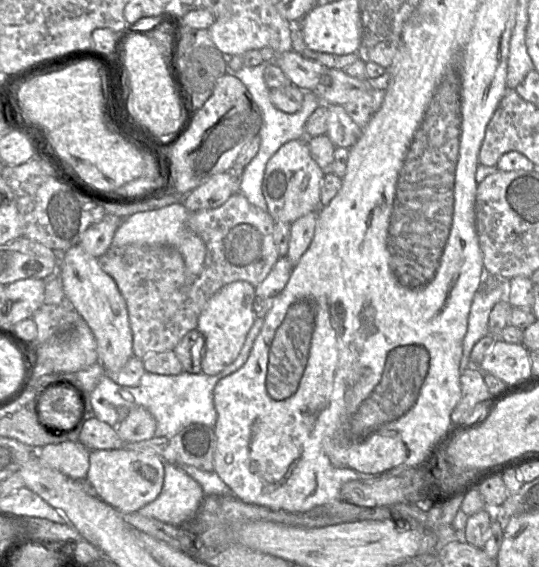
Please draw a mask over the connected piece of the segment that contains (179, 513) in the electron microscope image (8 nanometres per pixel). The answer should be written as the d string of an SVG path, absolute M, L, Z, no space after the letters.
M164 462L164 484L159 496L137 512L178 528L185 527L196 514L205 495L200 484L185 473L179 466Z

